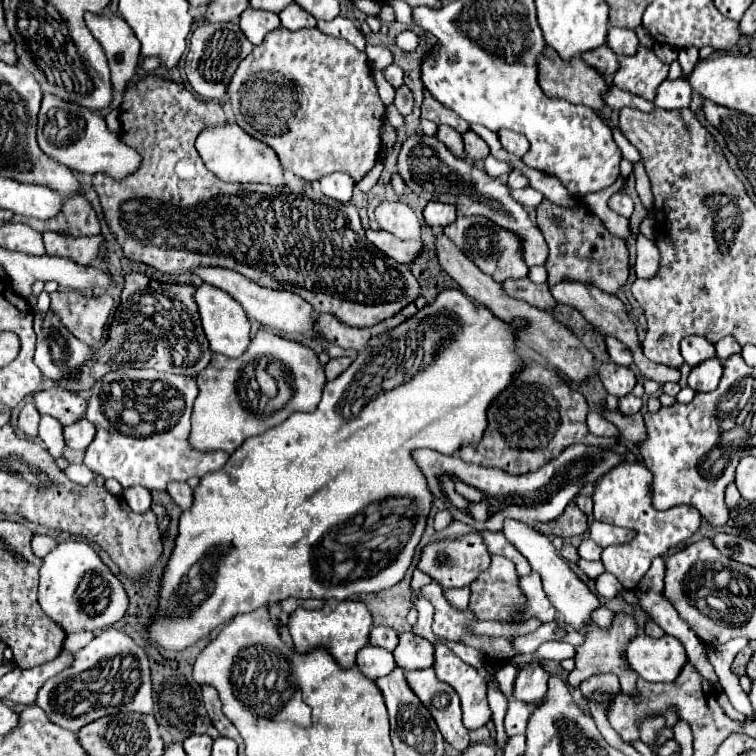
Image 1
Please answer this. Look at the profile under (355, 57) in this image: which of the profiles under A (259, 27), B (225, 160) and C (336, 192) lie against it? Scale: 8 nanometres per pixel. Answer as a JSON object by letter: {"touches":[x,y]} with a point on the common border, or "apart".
{"A":{"touches":[267,34]},"B":{"touches":[261,142]},"C":{"touches":[341,172]}}

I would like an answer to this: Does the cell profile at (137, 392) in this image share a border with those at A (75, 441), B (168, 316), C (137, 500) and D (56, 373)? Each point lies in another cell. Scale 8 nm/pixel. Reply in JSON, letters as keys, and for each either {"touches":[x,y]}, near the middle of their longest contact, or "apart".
{"A":{"touches":[95,432]},"B":{"touches":[140,368]},"C":{"touches":[138,485]},"D":"apart"}

